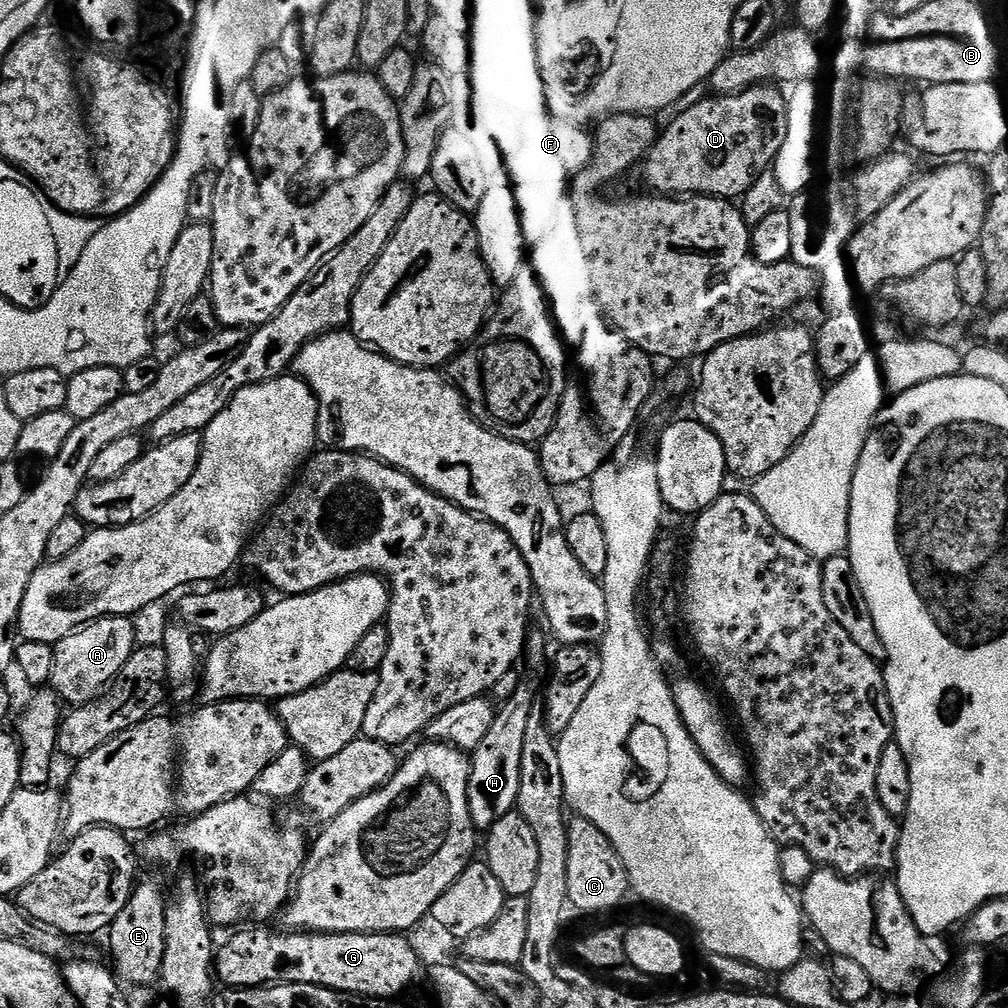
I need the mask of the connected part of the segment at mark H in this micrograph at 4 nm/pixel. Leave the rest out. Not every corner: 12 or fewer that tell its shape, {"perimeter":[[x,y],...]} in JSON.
{"perimeter":[[521,682],[470,752],[472,824],[513,811],[538,690]]}

